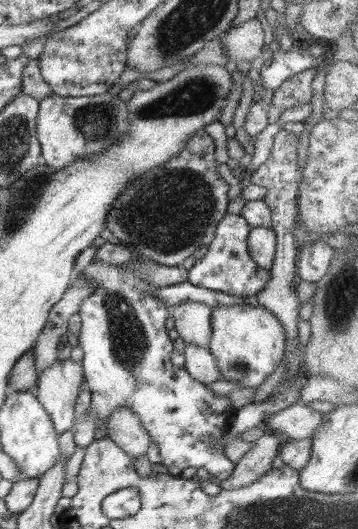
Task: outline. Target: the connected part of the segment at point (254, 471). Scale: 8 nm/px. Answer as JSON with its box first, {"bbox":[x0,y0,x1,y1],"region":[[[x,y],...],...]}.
{"bbox":[218,433,283,490],"region":[[[271,433],[254,441],[254,446],[235,464],[228,479],[219,480],[218,485],[224,490],[236,490],[256,482],[261,476],[273,469],[272,461],[278,454],[283,440]]]}

